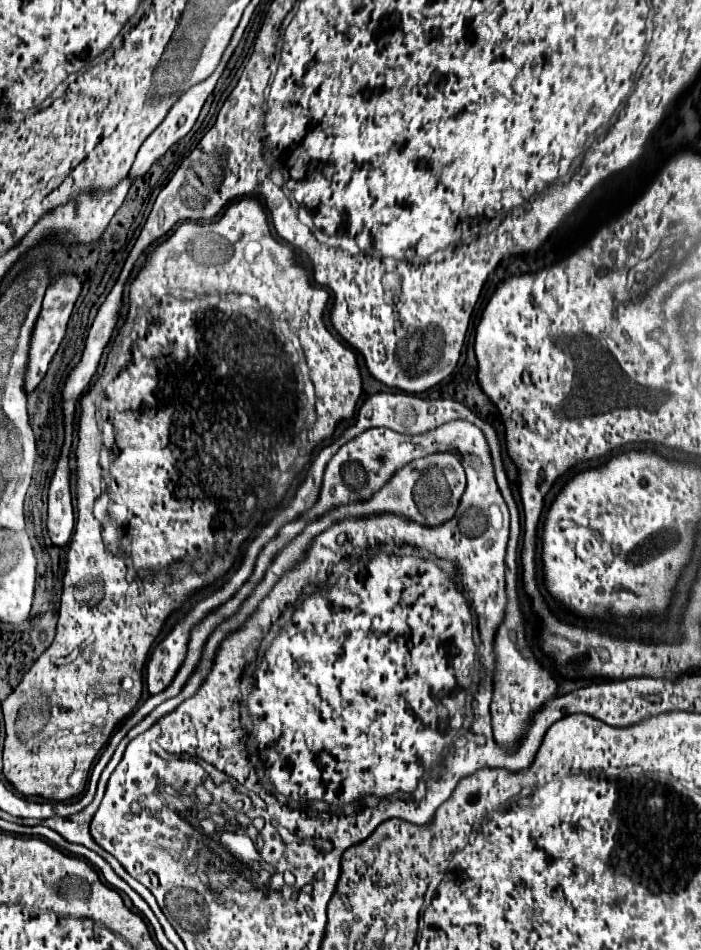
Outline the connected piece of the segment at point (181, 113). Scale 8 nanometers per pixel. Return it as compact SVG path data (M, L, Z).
M228 49L226 51L226 55L222 57L222 63L220 63L220 67L208 77L208 79L204 79L204 81L200 81L200 83L196 83L196 85L192 85L188 91L184 91L180 97L178 97L178 101L172 105L172 109L168 111L168 115L166 115L166 119L154 129L154 133L142 143L142 147L140 147L140 151L138 151L138 155L136 155L136 161L134 161L134 165L132 165L132 169L130 169L130 173L132 173L132 177L136 179L136 177L140 177L140 175L144 175L148 169L150 169L150 165L156 161L156 159L160 159L176 141L180 141L192 127L194 127L194 123L196 123L196 119L198 119L198 113L200 113L200 109L202 109L202 105L204 105L204 101L208 99L208 95L212 93L212 89L216 87L216 81L218 81L218 77L220 77L220 73L222 73L222 69L224 69L224 65L226 65L226 61L228 61L228 53L230 53L232 49Z

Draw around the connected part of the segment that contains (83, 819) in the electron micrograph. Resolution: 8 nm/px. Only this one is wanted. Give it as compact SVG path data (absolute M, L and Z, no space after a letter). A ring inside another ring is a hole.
M96 795L94 801L92 801L88 807L84 807L84 811L74 813L74 815L70 815L70 817L58 817L58 815L54 815L54 817L44 819L44 821L42 821L42 819L40 819L40 821L28 819L28 821L16 821L16 823L24 823L24 825L44 823L46 827L50 827L50 829L54 829L56 833L60 833L66 841L70 841L70 843L80 843L80 845L84 845L84 847L88 847L88 849L94 849L96 843L94 843L94 839L92 839L90 833L88 833L88 825L90 825L90 819L92 819L92 815L94 815L98 803L100 803L100 797Z

